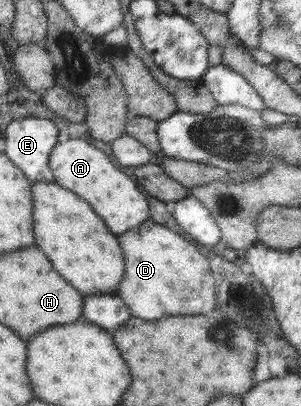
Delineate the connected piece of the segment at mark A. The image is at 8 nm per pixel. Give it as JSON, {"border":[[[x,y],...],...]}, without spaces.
{"border":[[[77,138],[57,142],[49,153],[48,165],[53,175],[53,182],[89,202],[95,214],[113,235],[123,234],[129,228],[135,228],[149,219],[147,200],[143,198],[135,182],[121,170],[117,170],[105,153],[93,148],[91,144]]]}

